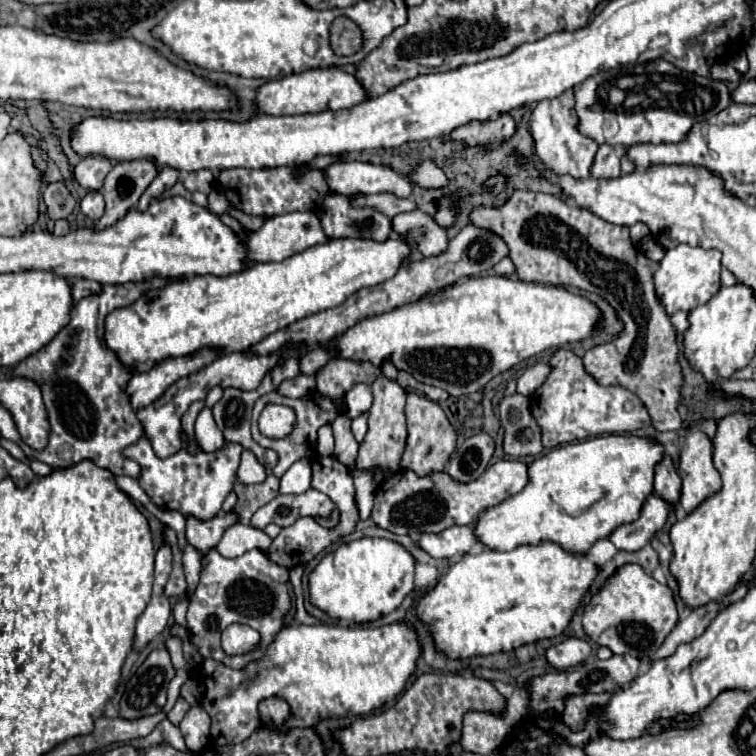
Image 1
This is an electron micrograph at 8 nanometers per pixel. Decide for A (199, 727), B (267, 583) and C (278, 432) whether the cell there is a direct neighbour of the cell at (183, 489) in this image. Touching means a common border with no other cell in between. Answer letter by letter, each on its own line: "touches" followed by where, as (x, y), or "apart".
A: apart
B: apart
C: apart

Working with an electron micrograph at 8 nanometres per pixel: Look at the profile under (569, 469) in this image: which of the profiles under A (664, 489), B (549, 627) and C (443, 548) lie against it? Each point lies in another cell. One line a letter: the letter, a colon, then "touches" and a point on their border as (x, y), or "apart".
A: touches (654, 474)
B: touches (534, 544)
C: touches (476, 535)

